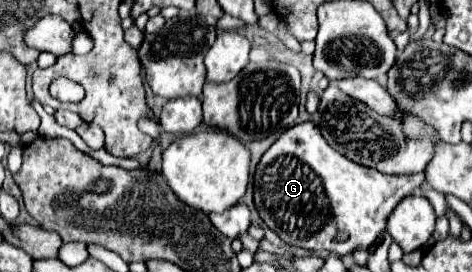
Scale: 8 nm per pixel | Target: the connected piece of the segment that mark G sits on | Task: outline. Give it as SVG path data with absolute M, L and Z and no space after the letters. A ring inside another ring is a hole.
M301 122L289 130L285 130L279 140L263 154L263 160L257 164L255 172L255 206L263 222L287 244L299 246L305 250L327 250L337 256L353 254L357 248L369 250L379 236L385 232L387 218L395 210L395 206L415 188L425 182L425 172L403 174L403 176L387 176L375 168L367 168L347 160L343 154L335 152L327 140L321 136L319 126L313 122ZM339 230L349 232L347 242L335 242L335 234Z

